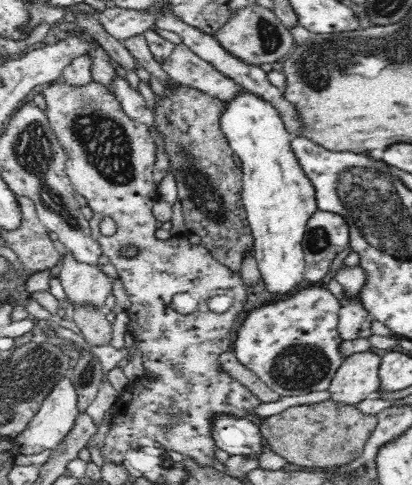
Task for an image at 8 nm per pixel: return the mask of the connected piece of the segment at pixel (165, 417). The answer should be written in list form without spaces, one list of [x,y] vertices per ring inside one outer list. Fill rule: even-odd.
[[[92,80],[83,85],[55,81],[44,87],[43,95],[47,102],[45,113],[48,122],[67,156],[66,176],[76,192],[86,199],[86,205],[92,211],[92,218],[88,220],[91,239],[98,243],[102,255],[107,256],[110,263],[114,265],[118,273],[117,278],[122,281],[128,295],[130,306],[125,310],[128,315],[128,332],[143,353],[141,358],[145,372],[152,372],[158,376],[154,379],[145,375],[142,380],[138,380],[136,384],[144,386],[143,390],[124,389],[120,393],[110,409],[113,416],[109,432],[100,444],[103,459],[120,464],[124,452],[128,448],[134,448],[134,438],[152,438],[152,442],[164,442],[170,454],[173,450],[178,450],[180,454],[196,460],[201,466],[211,467],[212,460],[215,458],[211,418],[215,417],[215,414],[230,413],[248,417],[258,426],[263,420],[259,416],[246,414],[246,410],[254,408],[260,404],[260,401],[240,383],[230,379],[217,361],[219,354],[230,350],[228,334],[230,330],[234,330],[238,314],[244,312],[242,307],[246,300],[246,286],[243,285],[240,273],[217,262],[204,246],[192,245],[186,237],[173,236],[163,242],[154,235],[157,221],[153,207],[159,202],[157,186],[153,178],[157,146],[149,124],[128,116],[111,90],[98,81]],[[104,218],[112,218],[114,221],[116,225],[114,235],[105,236],[100,233],[99,225]],[[129,248],[134,248],[135,256],[124,254],[123,250]],[[190,290],[202,292],[193,314],[182,315],[172,310],[170,308],[172,297],[178,292],[190,292]],[[214,290],[234,290],[233,301],[226,312],[218,314],[208,307],[210,296],[218,294]]]

